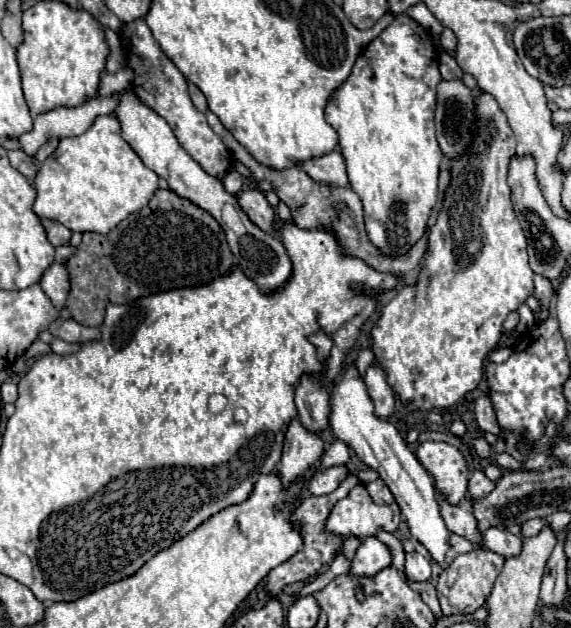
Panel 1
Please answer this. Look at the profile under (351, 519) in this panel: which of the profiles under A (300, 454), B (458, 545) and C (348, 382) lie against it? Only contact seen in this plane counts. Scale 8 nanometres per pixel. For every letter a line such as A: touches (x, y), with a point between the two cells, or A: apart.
A: apart
B: apart
C: touches (399, 509)

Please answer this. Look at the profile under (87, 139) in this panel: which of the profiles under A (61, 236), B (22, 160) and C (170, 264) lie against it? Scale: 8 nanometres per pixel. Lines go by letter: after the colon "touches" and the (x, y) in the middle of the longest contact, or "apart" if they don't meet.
A: touches (58, 222)
B: touches (36, 172)
C: touches (123, 219)

